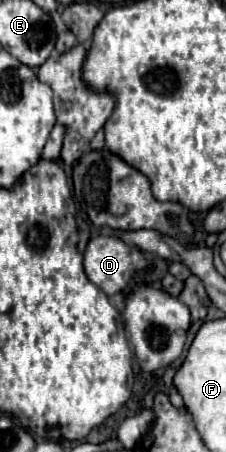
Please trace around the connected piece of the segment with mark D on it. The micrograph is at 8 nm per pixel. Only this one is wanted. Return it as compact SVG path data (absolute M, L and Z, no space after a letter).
M98 235L88 241L84 251L84 271L88 279L106 295L122 291L136 269L142 269L144 265L144 255L134 247L128 247L116 235Z

